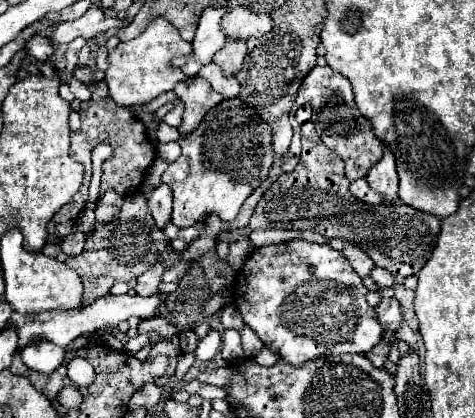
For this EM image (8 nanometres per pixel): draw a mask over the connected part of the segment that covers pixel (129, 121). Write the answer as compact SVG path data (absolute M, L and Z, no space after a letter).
M93 82L89 88L93 94L87 102L81 102L81 110L79 110L81 130L71 134L71 156L85 166L85 178L83 178L79 192L71 198L71 202L65 204L53 216L53 222L73 222L73 220L77 220L77 214L83 210L83 206L87 202L87 188L89 188L89 178L91 178L91 150L99 142L109 142L113 146L113 156L103 164L103 180L101 180L103 192L107 188L113 188L115 192L119 192L119 196L129 196L129 194L137 192L147 168L155 160L155 150L145 132L145 126L141 120L135 118L131 108L113 104L113 98L109 96L105 82Z

